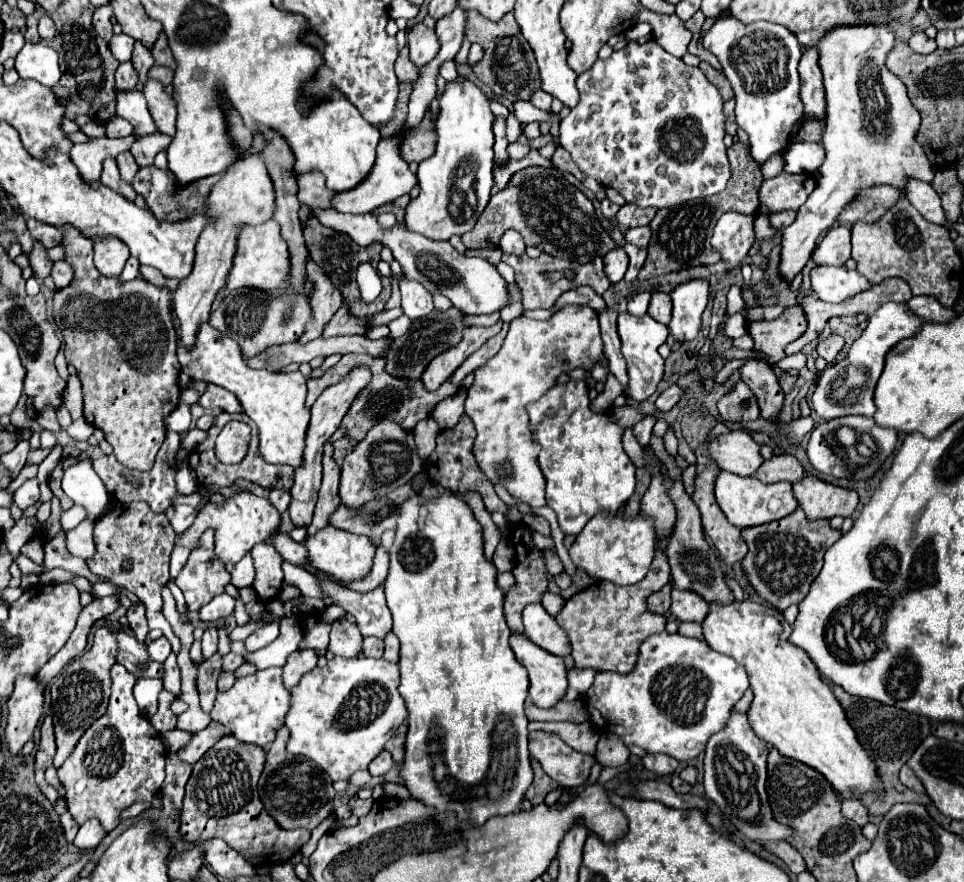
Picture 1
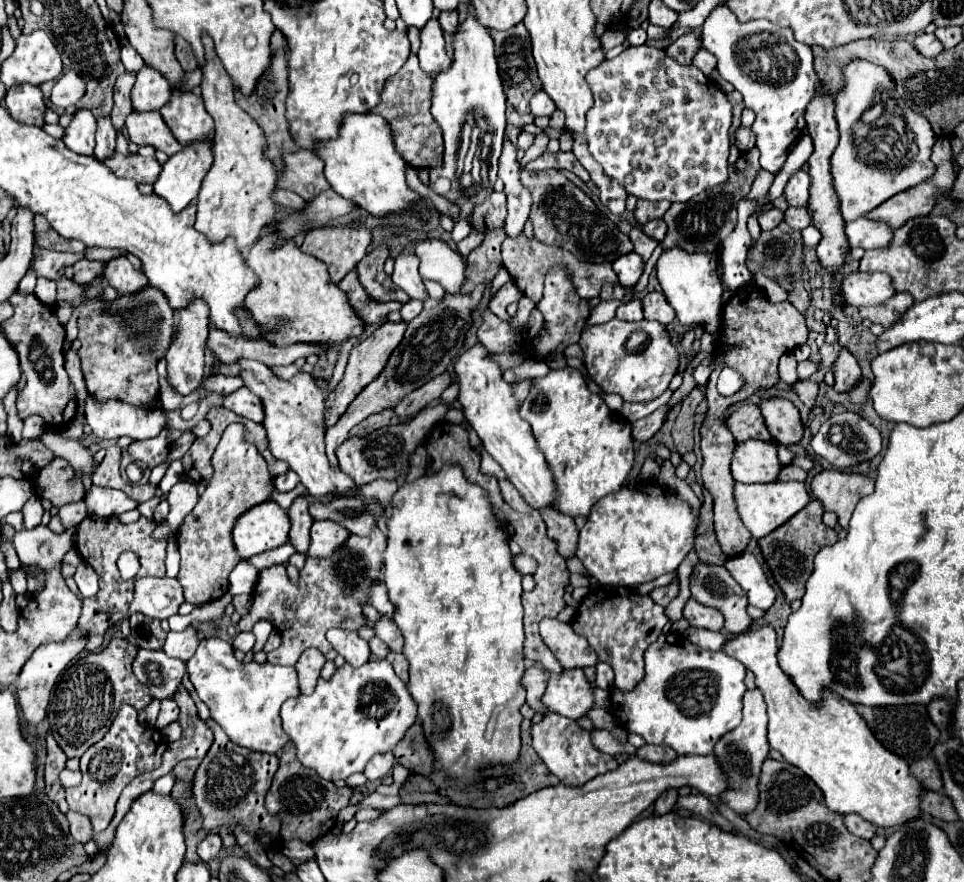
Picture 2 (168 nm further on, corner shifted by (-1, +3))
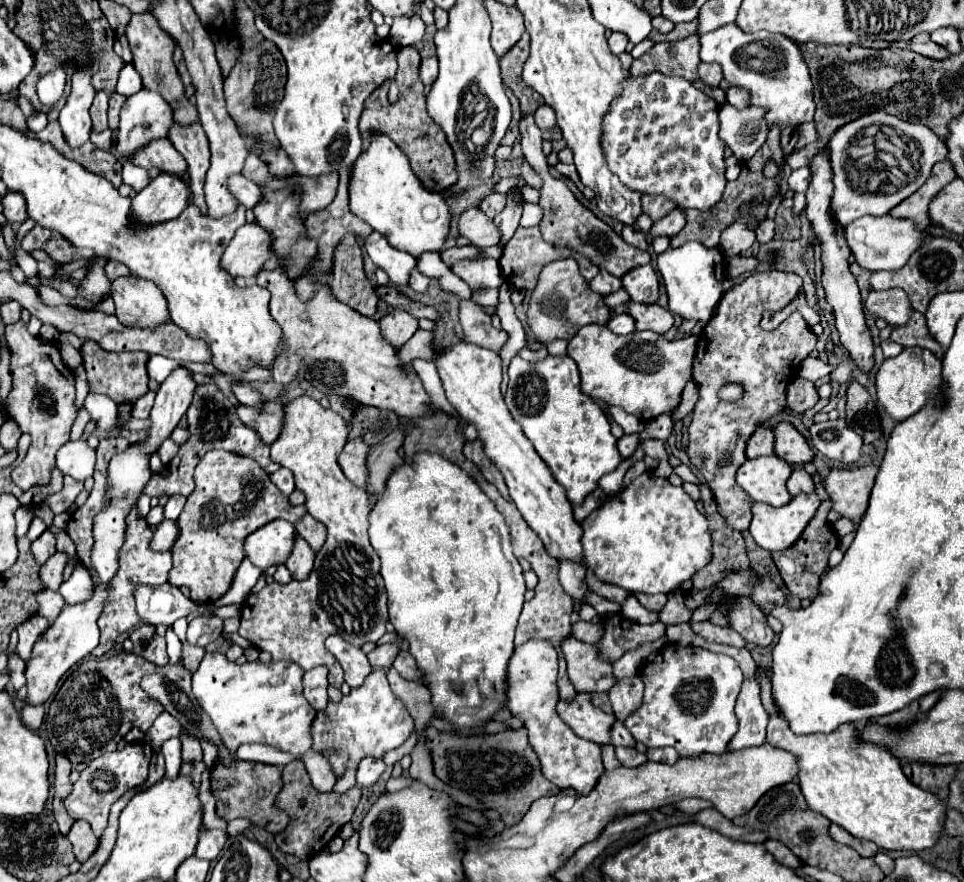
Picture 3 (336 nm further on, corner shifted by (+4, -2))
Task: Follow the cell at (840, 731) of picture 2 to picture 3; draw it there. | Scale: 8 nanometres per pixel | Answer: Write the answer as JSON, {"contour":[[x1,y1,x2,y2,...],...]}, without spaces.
{"contour":[[758,670,756,680,760,682,762,704,768,712,766,742,796,754,798,784,812,810,828,816,830,822,842,826,852,836,872,840,884,850,920,852,936,844,942,834,946,806,928,790,912,784,902,772,898,758,888,754,886,748,862,740,856,724,848,722,830,734,794,734,778,714,766,672]]}

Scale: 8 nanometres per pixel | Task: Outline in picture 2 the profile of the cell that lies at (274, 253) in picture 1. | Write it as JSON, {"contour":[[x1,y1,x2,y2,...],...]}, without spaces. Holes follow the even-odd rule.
{"contour":[[263,235,247,253,247,265,257,273,259,285,247,295,247,307,253,319,267,329,265,341,277,347,293,343,311,343,337,347,365,333,365,321,357,315,345,291,329,277,327,267,313,255,303,253,295,241,287,241,281,249,273,247,275,235],[279,323,285,325,279,325]]}

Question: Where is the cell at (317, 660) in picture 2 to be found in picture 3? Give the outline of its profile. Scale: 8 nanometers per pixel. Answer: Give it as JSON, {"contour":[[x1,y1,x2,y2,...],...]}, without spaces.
{"contour":[[316,666,316,668,304,672,304,678,302,678,304,698,310,702,310,706,314,710,322,710,328,702,328,694,326,694,328,680,326,680,326,676,328,676,326,666]]}

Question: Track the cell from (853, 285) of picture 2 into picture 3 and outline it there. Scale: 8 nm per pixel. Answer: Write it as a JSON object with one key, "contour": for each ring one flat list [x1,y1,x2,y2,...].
{"contour":[[900,288,870,290,862,304,870,314,886,320,890,326,900,326,900,322,908,318,908,310,912,310,908,296]]}

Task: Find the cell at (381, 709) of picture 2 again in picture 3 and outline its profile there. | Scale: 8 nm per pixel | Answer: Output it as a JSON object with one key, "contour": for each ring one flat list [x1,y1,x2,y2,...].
{"contour":[[374,668,360,688,352,688,350,694,342,696,340,702,328,702,324,710,318,710,312,724,312,750,320,752,332,764,332,772,340,778,346,770,356,770,360,760,366,756,382,758,388,750,398,748,406,742,414,730,414,720,406,706,392,694,386,670]]}

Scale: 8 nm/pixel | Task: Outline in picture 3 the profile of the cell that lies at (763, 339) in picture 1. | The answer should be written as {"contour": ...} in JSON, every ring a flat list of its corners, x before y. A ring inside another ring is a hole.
{"contour":[[754,272,746,280,742,280,740,284,732,286,722,296,722,300,720,300,720,304,716,308,716,314,708,322,708,326,704,326,704,330,700,334,698,348,696,348,692,378,700,388,700,400,698,400,696,408,694,408,692,424,688,428,688,432,690,432,688,456,690,456,692,464,700,470,700,474,702,474,704,482,708,484,708,488,712,490,714,500,718,504,718,510,720,510,722,518,726,520,726,524,732,530,740,530,740,532,748,530,748,522,752,518,750,516,752,500,734,482,736,470,746,460,744,442,750,438,752,430,756,430,758,424,762,424,770,416,774,416,774,414,784,410,784,406,786,406,786,386,792,380,792,374,798,374,798,368,800,368,802,360,816,348,816,334,808,328,808,324,804,322,804,318,798,312,790,314,772,332,766,332,766,330,760,328,762,312,764,310,780,310,780,308,784,308,790,302,790,298,796,296,796,292,800,292,800,288,802,288,802,278,796,276,794,272],[726,382,744,384,746,392,742,396,742,400,738,400,738,402,722,402,722,400,718,400,718,390]]}

